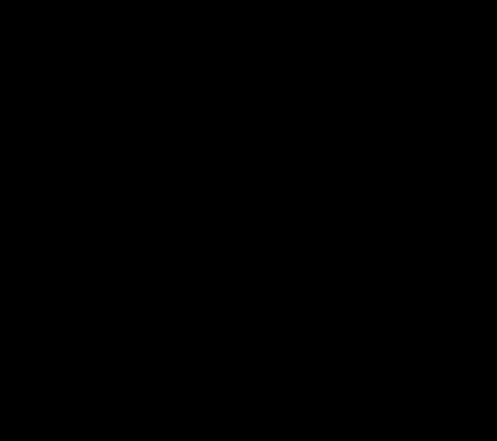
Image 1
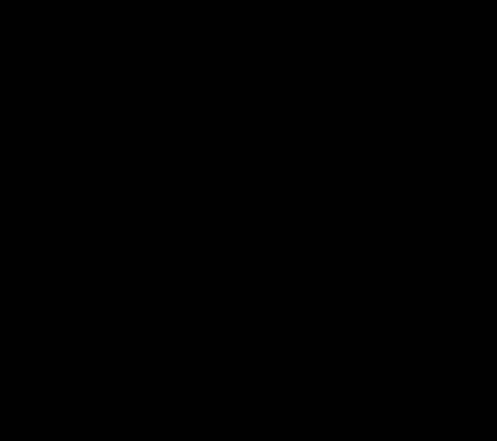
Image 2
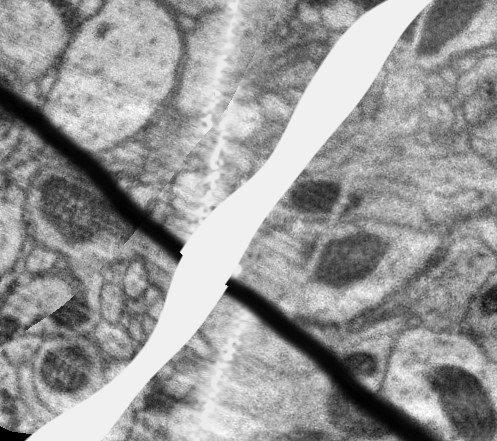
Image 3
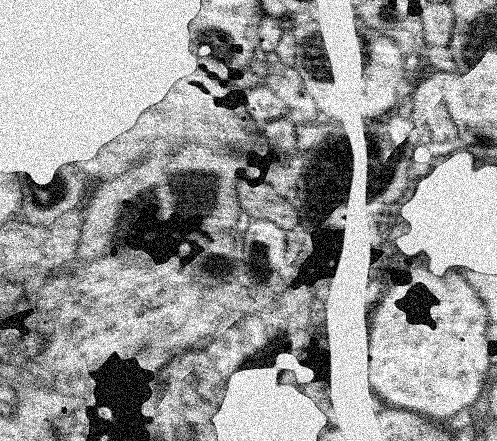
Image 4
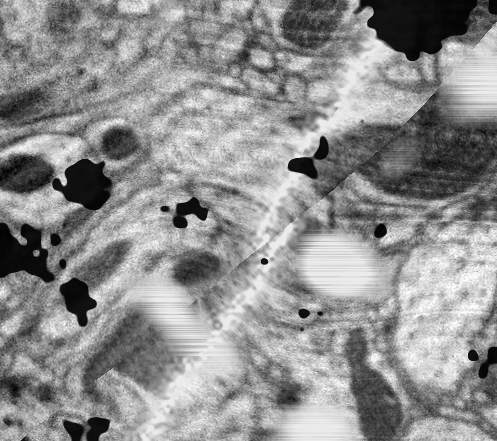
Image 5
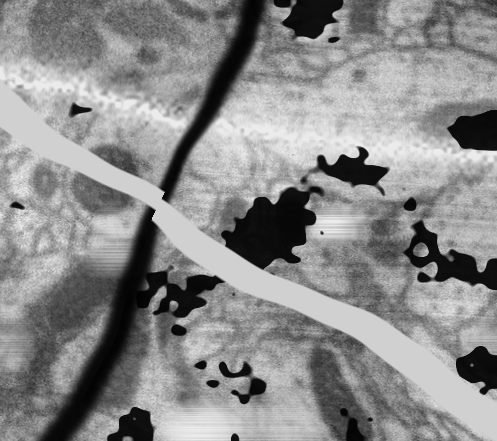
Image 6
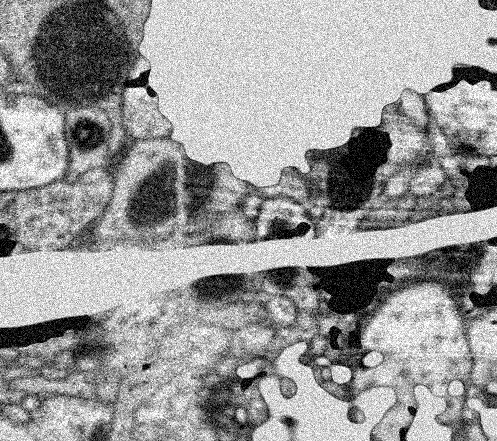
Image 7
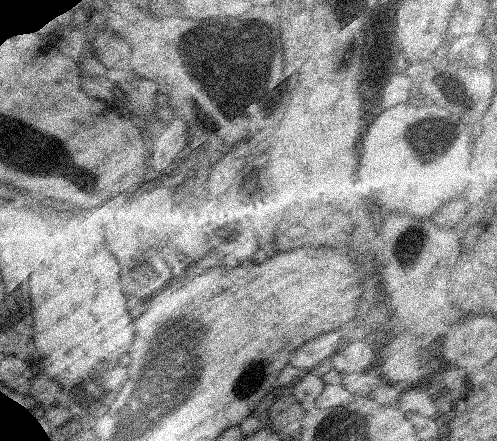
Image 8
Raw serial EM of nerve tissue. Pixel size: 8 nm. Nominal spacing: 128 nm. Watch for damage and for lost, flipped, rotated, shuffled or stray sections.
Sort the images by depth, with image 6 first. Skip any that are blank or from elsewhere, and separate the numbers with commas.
6, 8, 5, 3, 7, 4

